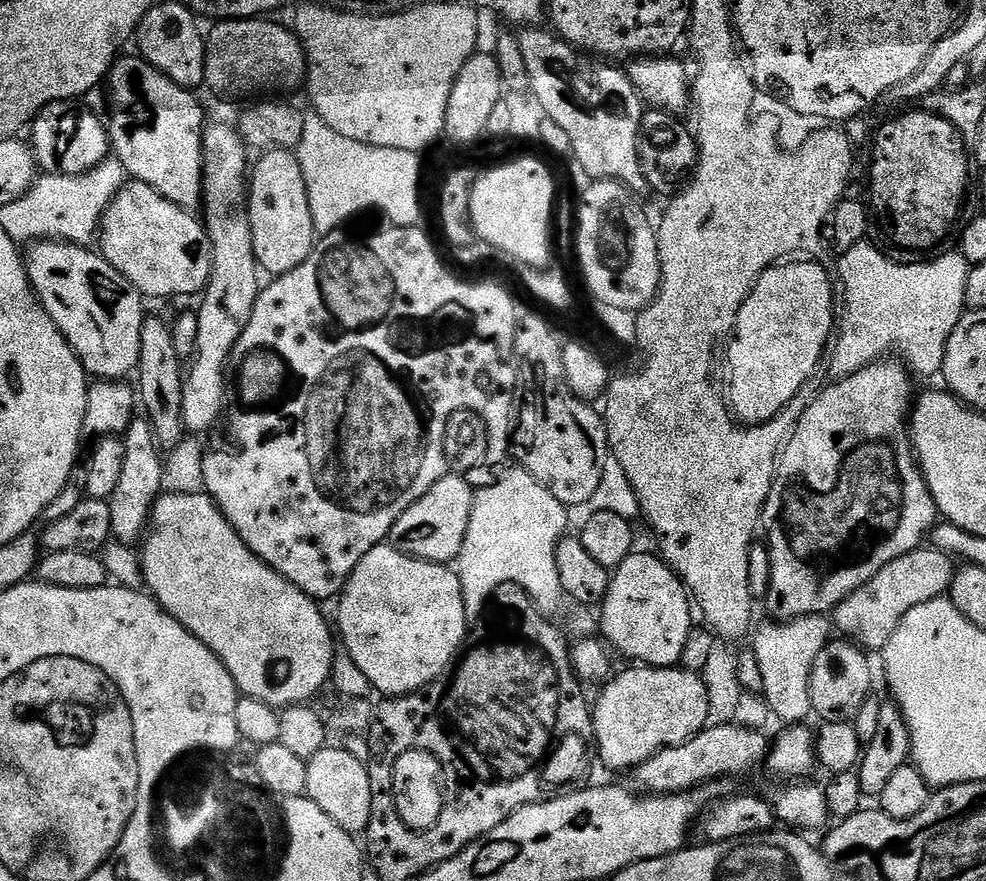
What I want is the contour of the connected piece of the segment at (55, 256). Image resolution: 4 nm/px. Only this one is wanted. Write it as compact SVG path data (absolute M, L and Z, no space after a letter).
M37 240L27 249L24 269L28 271L28 281L32 283L36 299L44 305L46 314L50 314L89 377L120 382L128 378L124 376L131 372L133 375L140 366L140 335L144 329L145 301L142 293L122 273L114 270L110 262L106 262L95 251L88 251L92 250L79 244L66 244L62 240Z

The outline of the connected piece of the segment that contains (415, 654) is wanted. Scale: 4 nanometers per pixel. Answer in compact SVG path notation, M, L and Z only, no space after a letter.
M388 542L370 550L370 554L358 562L354 574L338 597L338 636L344 639L343 651L354 658L354 666L358 666L358 670L370 678L377 693L384 692L380 694L391 698L410 696L427 689L427 684L434 683L444 671L447 673L453 667L458 653L465 647L464 635L468 632L470 612L464 606L459 575L450 569L448 564L435 564L433 560L408 556Z

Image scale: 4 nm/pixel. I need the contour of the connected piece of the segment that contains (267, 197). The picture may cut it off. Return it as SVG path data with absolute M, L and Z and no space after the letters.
M269 148L255 157L246 184L246 211L257 265L275 278L302 266L316 247L318 233L310 214L310 198L295 151Z

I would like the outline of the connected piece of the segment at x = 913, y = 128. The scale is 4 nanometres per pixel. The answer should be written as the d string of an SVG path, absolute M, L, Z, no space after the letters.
M910 112L875 133L868 196L891 240L906 250L938 245L955 224L970 178L970 148L950 121L932 112Z

